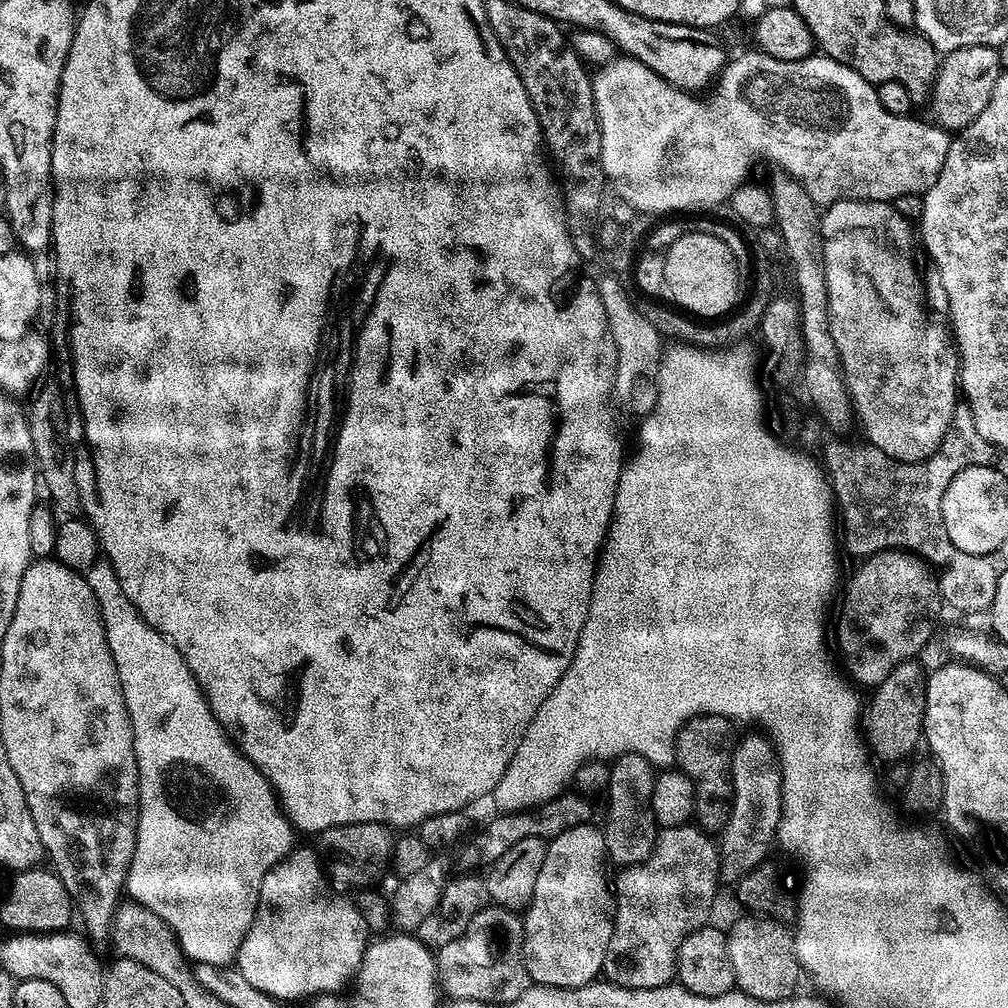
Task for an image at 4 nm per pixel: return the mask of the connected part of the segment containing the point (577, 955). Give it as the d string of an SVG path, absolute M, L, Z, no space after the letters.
M589 822L574 826L547 841L546 858L542 862L542 870L538 870L532 902L522 916L524 965L532 984L577 988L593 983L603 973L604 959L612 942L614 892L610 887L610 876L608 880L608 872L604 869L608 855L605 833L594 825Z

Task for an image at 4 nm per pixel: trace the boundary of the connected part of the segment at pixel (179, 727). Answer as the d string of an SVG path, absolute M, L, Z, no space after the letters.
M98 558L89 566L86 579L98 602L102 626L106 630L106 642L110 646L110 654L114 658L114 666L118 670L118 682L122 686L122 694L126 698L126 706L134 730L134 754L138 762L138 778L140 779L140 813L138 814L138 830L136 831L136 849L128 867L127 895L129 892L132 895L129 897L135 903L148 907L169 924L176 934L177 942L180 943L180 949L184 951L189 961L196 964L231 965L235 961L237 950L240 949L240 943L244 941L244 933L248 931L256 916L262 878L283 856L292 851L297 843L297 833L294 831L292 821L288 819L272 783L238 751L236 745L229 740L228 733L224 731L223 726L217 722L214 714L208 709L204 691L190 674L182 654L178 654L178 650L173 648L167 635L160 628L150 627L138 614L138 610L134 610L130 598L126 598L126 594L122 594L122 586L118 586L118 574L114 574L110 562Z

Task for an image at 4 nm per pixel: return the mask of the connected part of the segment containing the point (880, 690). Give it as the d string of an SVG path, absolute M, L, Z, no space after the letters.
M913 658L894 665L890 674L881 684L877 684L871 693L872 705L867 705L862 728L866 733L867 743L877 757L884 760L900 760L903 756L911 757L916 743L921 743L924 730L924 707L926 706L926 671Z

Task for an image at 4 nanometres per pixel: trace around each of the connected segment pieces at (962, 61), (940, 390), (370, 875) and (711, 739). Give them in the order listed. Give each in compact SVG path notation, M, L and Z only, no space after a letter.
M966 46L947 53L939 61L936 78L932 82L930 105L931 119L939 127L955 134L961 128L970 126L982 110L986 110L986 102L990 102L990 94L994 90L994 82L998 82L1002 69L1000 54L995 48L986 46Z
M836 200L830 205L827 205L823 209L822 215L820 217L820 233L824 239L824 273L826 274L826 290L828 291L828 313L830 314L830 330L834 334L834 342L838 346L838 354L840 355L840 368L844 371L844 385L848 387L848 396L852 399L852 406L854 409L855 419L858 421L859 427L860 424L864 427L864 432L868 435L867 443L873 448L882 450L882 454L886 454L892 460L899 460L901 464L917 464L922 462L926 458L930 458L934 455L936 451L940 448L940 443L942 438L946 434L946 430L950 426L952 421L952 416L956 412L956 405L958 403L958 377L960 375L960 354L956 351L956 345L954 343L953 337L950 335L949 329L944 328L936 320L931 320L928 317L928 312L930 313L929 305L926 303L926 284L922 279L922 272L916 269L916 264L912 261L912 232L914 236L914 228L906 217L902 214L898 214L898 210L891 203L882 201L882 200Z
M354 822L327 828L319 833L320 848L318 855L326 869L327 875L337 885L349 884L352 890L364 890L384 872L384 867L389 867L394 856L394 836L383 824L374 822Z
M696 716L687 720L676 736L675 763L694 782L694 820L703 831L716 834L732 815L732 752L738 743L733 721L724 716Z

